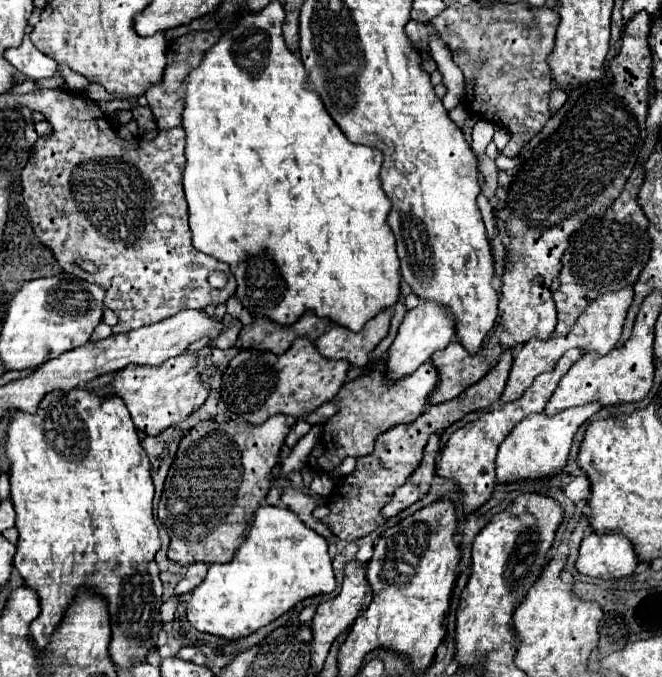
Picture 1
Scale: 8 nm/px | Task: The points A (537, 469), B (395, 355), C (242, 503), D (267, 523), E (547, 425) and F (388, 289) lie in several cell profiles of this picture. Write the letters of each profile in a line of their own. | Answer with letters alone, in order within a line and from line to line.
A E
B
C
D
F

